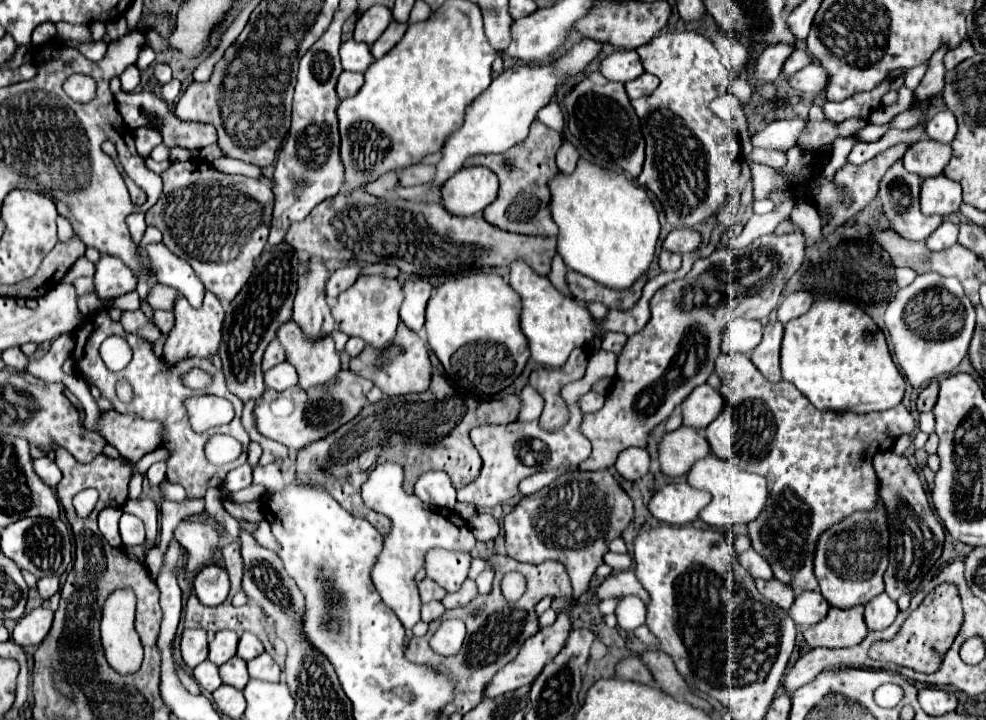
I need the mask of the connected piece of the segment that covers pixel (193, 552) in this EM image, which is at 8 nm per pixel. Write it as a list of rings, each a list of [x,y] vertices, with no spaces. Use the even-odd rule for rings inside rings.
[[[196,520],[180,522],[180,526],[174,530],[174,538],[188,552],[186,570],[196,572],[208,560],[212,560],[214,554],[222,550],[224,536],[226,536],[224,530],[204,524],[204,522],[196,522]]]

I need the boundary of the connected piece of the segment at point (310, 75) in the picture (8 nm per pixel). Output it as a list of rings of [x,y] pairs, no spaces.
[[[334,18],[322,38],[300,60],[292,126],[278,154],[274,170],[272,192],[276,196],[276,204],[268,236],[268,244],[272,246],[284,240],[284,234],[292,222],[304,220],[316,208],[316,204],[336,196],[344,186],[344,166],[340,164],[340,134],[336,116],[336,108],[340,104],[340,98],[336,96],[336,80],[342,72],[338,56],[340,34],[340,18]]]

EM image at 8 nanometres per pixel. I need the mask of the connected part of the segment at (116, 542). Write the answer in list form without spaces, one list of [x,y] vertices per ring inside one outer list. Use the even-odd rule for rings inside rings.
[[[104,508],[100,514],[98,514],[98,526],[100,526],[100,532],[104,534],[104,538],[108,540],[108,544],[120,548],[122,540],[120,540],[120,534],[118,534],[118,520],[122,516],[122,510],[120,508]]]

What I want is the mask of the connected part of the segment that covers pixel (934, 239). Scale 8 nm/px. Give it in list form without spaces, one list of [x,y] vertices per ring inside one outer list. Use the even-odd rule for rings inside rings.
[[[944,220],[940,224],[940,228],[936,228],[936,232],[932,232],[932,236],[928,236],[926,244],[930,250],[944,250],[944,248],[954,246],[956,238],[958,238],[958,226]]]

